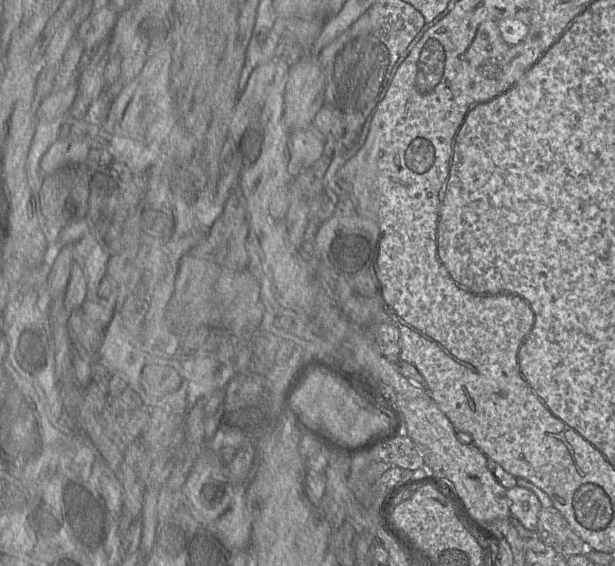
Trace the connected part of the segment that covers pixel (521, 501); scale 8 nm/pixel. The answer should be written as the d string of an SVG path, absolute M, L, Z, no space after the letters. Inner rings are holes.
M516 485L507 489L511 516L524 528L535 532L542 505L538 497L529 489Z

